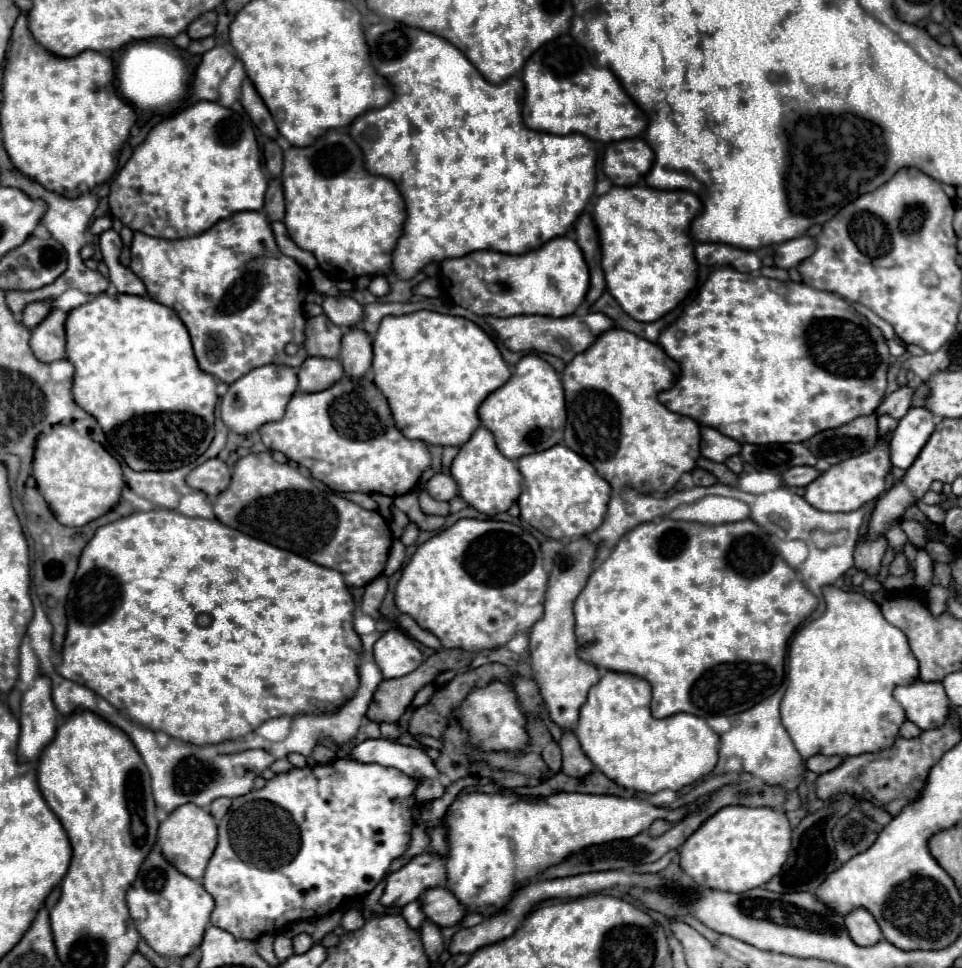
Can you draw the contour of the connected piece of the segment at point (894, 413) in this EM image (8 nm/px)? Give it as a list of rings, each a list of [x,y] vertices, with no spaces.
[[[902,386],[898,388],[896,392],[892,392],[890,396],[886,396],[886,400],[880,404],[880,408],[876,410],[876,414],[890,414],[892,418],[902,418],[908,408],[912,406],[912,396],[914,396],[914,390],[910,386]]]

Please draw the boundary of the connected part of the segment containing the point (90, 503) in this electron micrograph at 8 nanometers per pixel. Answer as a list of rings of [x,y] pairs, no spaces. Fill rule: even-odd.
[[[56,424],[50,434],[42,434],[36,440],[32,476],[52,514],[64,526],[84,526],[90,520],[104,516],[120,500],[124,486],[118,460],[98,442],[64,424]]]

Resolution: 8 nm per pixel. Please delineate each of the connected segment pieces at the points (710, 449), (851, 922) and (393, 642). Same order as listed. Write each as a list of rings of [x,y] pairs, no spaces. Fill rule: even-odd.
[[[702,426],[700,428],[702,434],[702,456],[712,460],[712,462],[724,462],[726,458],[740,454],[740,444],[724,434],[720,434],[714,428]]]
[[[856,908],[846,914],[846,928],[858,946],[872,946],[882,940],[882,930],[876,918],[872,918],[872,914],[864,908]]]
[[[392,628],[374,644],[374,660],[384,678],[400,678],[416,670],[424,658],[408,634]]]

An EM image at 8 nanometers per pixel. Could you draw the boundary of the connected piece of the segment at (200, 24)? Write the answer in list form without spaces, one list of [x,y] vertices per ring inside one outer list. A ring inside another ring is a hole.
[[[206,12],[206,14],[202,14],[200,18],[196,18],[196,20],[186,28],[186,34],[188,34],[192,40],[200,40],[200,38],[212,36],[214,26],[216,26],[216,14],[214,14],[214,12]]]

